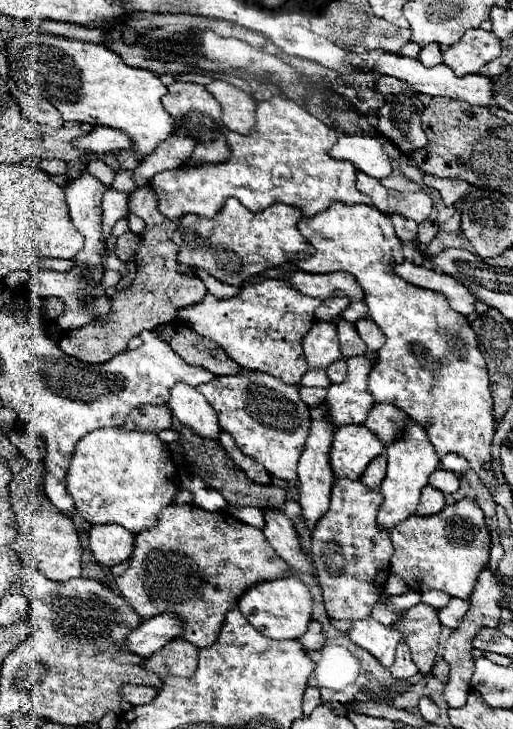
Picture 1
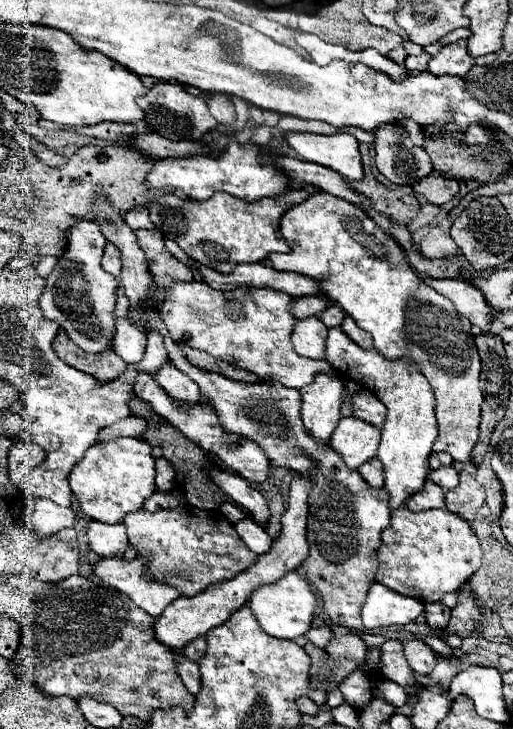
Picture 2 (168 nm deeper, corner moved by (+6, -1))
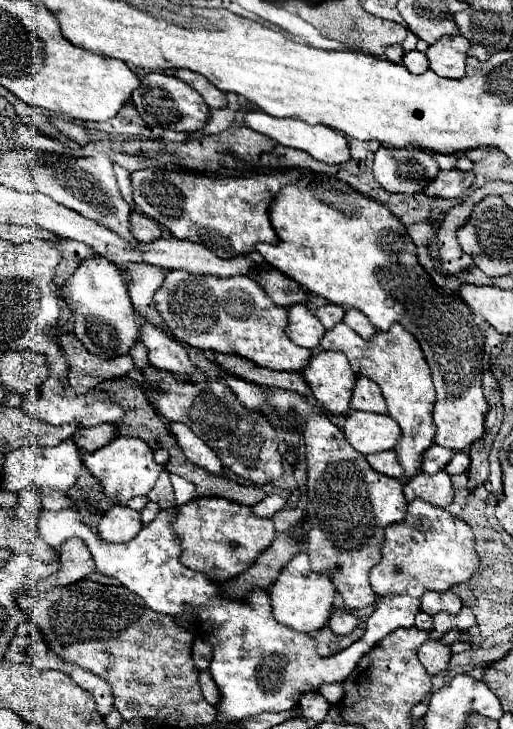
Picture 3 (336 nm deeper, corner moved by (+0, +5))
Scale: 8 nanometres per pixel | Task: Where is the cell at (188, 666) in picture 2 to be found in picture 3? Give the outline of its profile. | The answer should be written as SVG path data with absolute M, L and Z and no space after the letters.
M205 670L205 672L201 672L201 674L199 674L199 686L201 686L201 690L203 690L205 700L207 700L209 704L217 706L217 704L219 704L219 700L221 700L221 696L219 696L219 688L217 688L217 684L213 682L213 678L211 678L209 670Z

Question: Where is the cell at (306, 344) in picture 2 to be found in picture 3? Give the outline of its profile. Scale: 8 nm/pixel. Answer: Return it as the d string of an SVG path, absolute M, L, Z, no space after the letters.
M293 304L287 306L287 314L289 314L289 322L285 334L289 336L289 340L309 350L317 348L325 330L321 328L321 322L311 314L311 310L303 304Z

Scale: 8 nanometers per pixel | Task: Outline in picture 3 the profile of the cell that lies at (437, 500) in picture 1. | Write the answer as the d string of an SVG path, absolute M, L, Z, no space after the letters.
M445 470L437 474L425 474L425 472L415 474L403 484L403 492L407 500L421 498L427 504L437 506L437 508L447 508L447 504L451 504L453 500L451 478Z

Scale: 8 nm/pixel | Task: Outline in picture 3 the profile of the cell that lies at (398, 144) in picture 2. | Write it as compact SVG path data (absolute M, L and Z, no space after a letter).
M379 148L373 160L373 176L387 190L397 194L423 192L425 184L439 174L439 164L429 152Z

